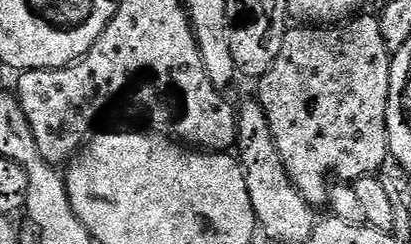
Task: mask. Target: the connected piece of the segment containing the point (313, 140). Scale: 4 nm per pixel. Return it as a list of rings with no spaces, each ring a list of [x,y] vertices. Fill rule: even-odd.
[[[356,16],[348,20],[342,27],[295,27],[284,36],[283,46],[277,55],[275,65],[262,82],[263,90],[257,94],[264,111],[269,119],[271,134],[277,143],[277,149],[283,160],[287,174],[300,193],[308,199],[316,199],[327,189],[327,176],[330,173],[340,173],[343,177],[358,179],[368,175],[378,174],[383,160],[389,157],[389,130],[387,131],[387,108],[391,105],[391,57],[392,50],[387,48],[387,41],[383,38],[383,26],[371,17]]]

